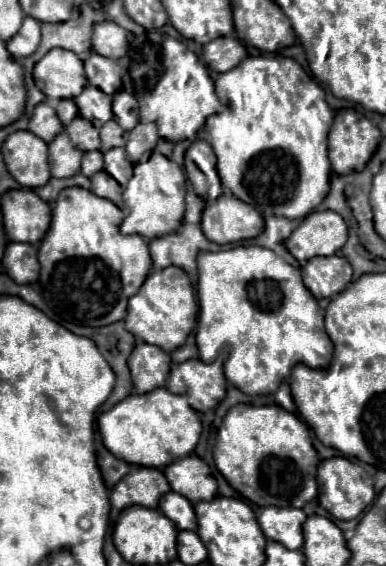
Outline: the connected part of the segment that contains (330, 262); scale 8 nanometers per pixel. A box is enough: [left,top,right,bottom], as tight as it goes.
[302,256,352,298]

